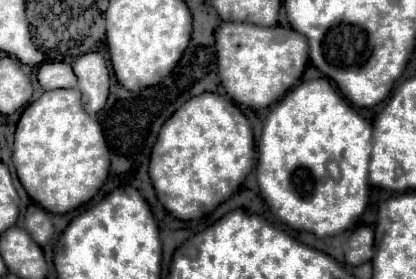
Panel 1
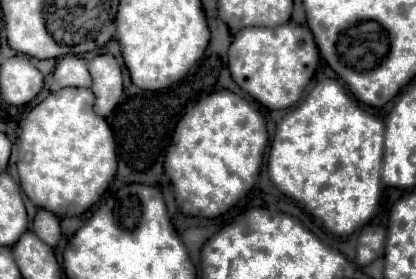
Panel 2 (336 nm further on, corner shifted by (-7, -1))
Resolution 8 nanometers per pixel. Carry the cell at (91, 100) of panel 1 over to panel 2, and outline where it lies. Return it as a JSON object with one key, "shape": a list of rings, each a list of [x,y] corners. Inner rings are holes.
{"shape":[[[101,54],[89,62],[89,72],[93,78],[95,112],[99,116],[109,116],[123,96],[121,66],[111,54]]]}

